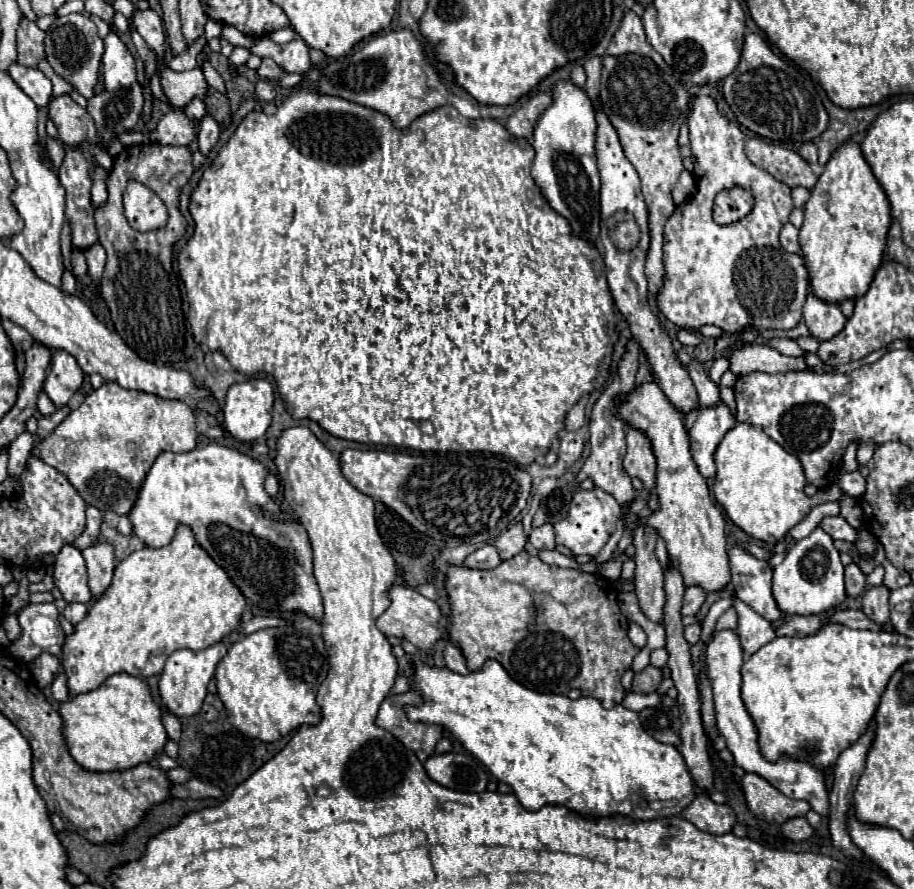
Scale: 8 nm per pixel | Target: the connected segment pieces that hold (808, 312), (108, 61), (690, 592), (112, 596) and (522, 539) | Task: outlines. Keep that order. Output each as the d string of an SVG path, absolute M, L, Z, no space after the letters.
M810 293L804 303L804 323L814 339L828 341L844 329L846 317L836 303L820 301Z
M110 31L104 39L102 75L104 75L106 89L130 87L136 81L134 57L114 31Z
M688 587L682 599L682 615L696 615L706 599L706 591L700 587Z
M178 525L170 545L160 549L140 549L130 553L116 565L114 581L106 593L90 605L88 615L76 625L76 631L66 637L62 649L62 665L68 675L70 695L88 693L100 687L114 673L130 673L134 677L160 675L168 655L178 649L200 651L218 643L224 635L232 633L246 609L246 597L232 583L226 569L222 569L196 541L188 525Z
M520 523L512 525L504 535L500 535L494 541L494 547L500 553L500 559L512 559L520 551L524 551L524 545L526 545L526 535L524 535Z

